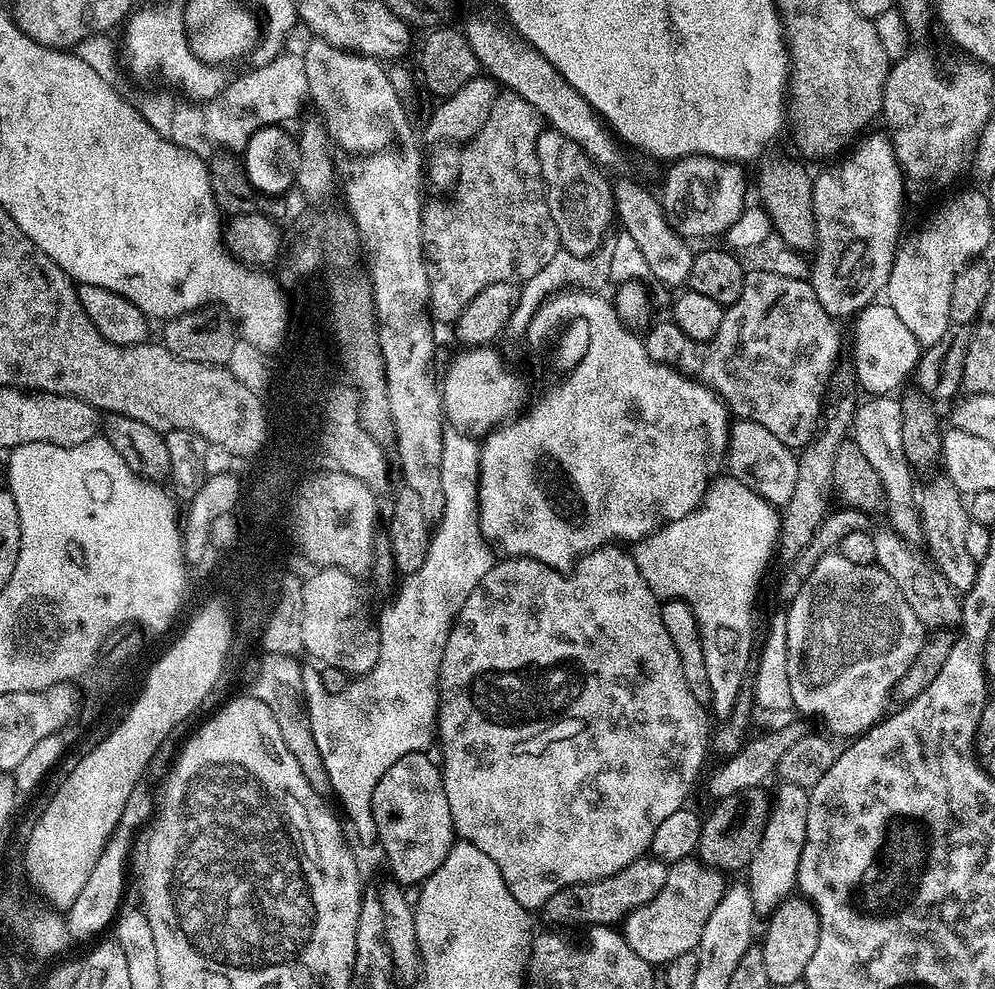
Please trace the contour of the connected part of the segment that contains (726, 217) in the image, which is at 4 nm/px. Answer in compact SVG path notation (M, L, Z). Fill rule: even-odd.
M681 156L667 168L664 189L658 192L658 199L673 231L689 241L703 236L723 237L746 207L744 172L740 169L743 167L736 162L715 160L713 156Z

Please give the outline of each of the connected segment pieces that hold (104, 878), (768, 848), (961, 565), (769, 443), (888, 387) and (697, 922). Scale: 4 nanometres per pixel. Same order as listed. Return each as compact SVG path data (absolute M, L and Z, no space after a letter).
M139 784L131 791L130 798L126 800L126 806L123 807L122 818L119 820L118 826L107 840L107 845L104 847L102 855L99 856L94 869L91 870L89 879L82 886L81 893L67 909L65 918L70 921L70 928L66 937L71 943L82 942L113 923L123 903L121 900L126 880L126 862L132 844L131 837L138 828L142 827L141 829L143 829L151 821L155 808L154 792L152 796L152 792L146 787L146 784Z
M781 783L770 804L768 821L758 850L746 869L746 883L750 890L753 913L771 913L781 901L789 899L797 887L796 874L802 846L808 809L808 792L793 784Z
M938 476L928 488L917 491L916 509L920 515L922 540L923 543L926 542L933 560L931 563L937 566L937 573L940 572L958 593L967 593L974 584L977 563L967 559L965 554L965 531L968 529L970 518L962 494L947 477Z
M737 419L728 436L728 452L726 460L731 468L731 473L746 475L746 472L754 473L751 480L751 488L757 492L768 504L786 505L791 500L794 492L795 480L798 478L799 462L797 453L788 445L780 442L764 426L758 426L753 420Z
M886 302L865 305L852 321L852 368L856 371L857 382L868 394L889 395L906 376L915 373L921 347Z
M689 858L671 865L666 874L666 886L638 912L629 912L622 921L622 935L630 950L653 966L669 964L678 954L696 952L702 938L702 926L710 918L710 910L718 906L726 880L717 869Z

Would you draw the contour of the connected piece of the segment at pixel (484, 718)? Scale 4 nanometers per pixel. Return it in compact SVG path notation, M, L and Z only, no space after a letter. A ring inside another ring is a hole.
M597 550L588 553L587 556L581 556L572 565L571 569L565 572L559 568L551 568L548 564L532 560L528 556L500 558L493 563L492 569L486 574L486 578L482 578L482 582L478 582L478 586L470 594L470 598L466 598L466 602L460 607L459 614L452 621L452 628L448 632L448 637L444 639L438 669L438 744L440 740L441 757L439 756L439 759L442 761L440 777L446 790L446 802L450 804L452 827L455 835L463 843L478 846L478 850L482 850L482 854L486 854L486 858L490 858L490 862L494 862L494 866L498 866L510 894L514 894L516 901L525 910L543 909L545 902L553 899L557 892L577 884L591 884L594 880L613 876L621 872L626 866L630 866L630 862L641 859L652 847L654 830L658 830L658 826L663 820L670 818L670 814L674 814L679 808L685 807L684 787L688 784L688 776L695 774L704 758L704 724L700 721L700 706L688 690L689 685L678 671L677 665L670 655L670 648L666 643L666 631L660 622L657 601L648 594L640 597L641 589L637 588L631 588L624 581L624 576L620 573L619 562L608 553L608 550Z

